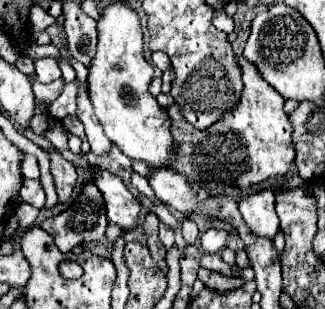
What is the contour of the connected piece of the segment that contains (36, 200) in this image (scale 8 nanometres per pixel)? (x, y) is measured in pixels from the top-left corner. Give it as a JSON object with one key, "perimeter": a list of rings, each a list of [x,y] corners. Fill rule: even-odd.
{"perimeter":[[[24,180],[22,184],[22,190],[20,190],[20,198],[36,208],[42,208],[44,206],[44,200],[46,200],[46,194],[40,186],[38,180]]]}

